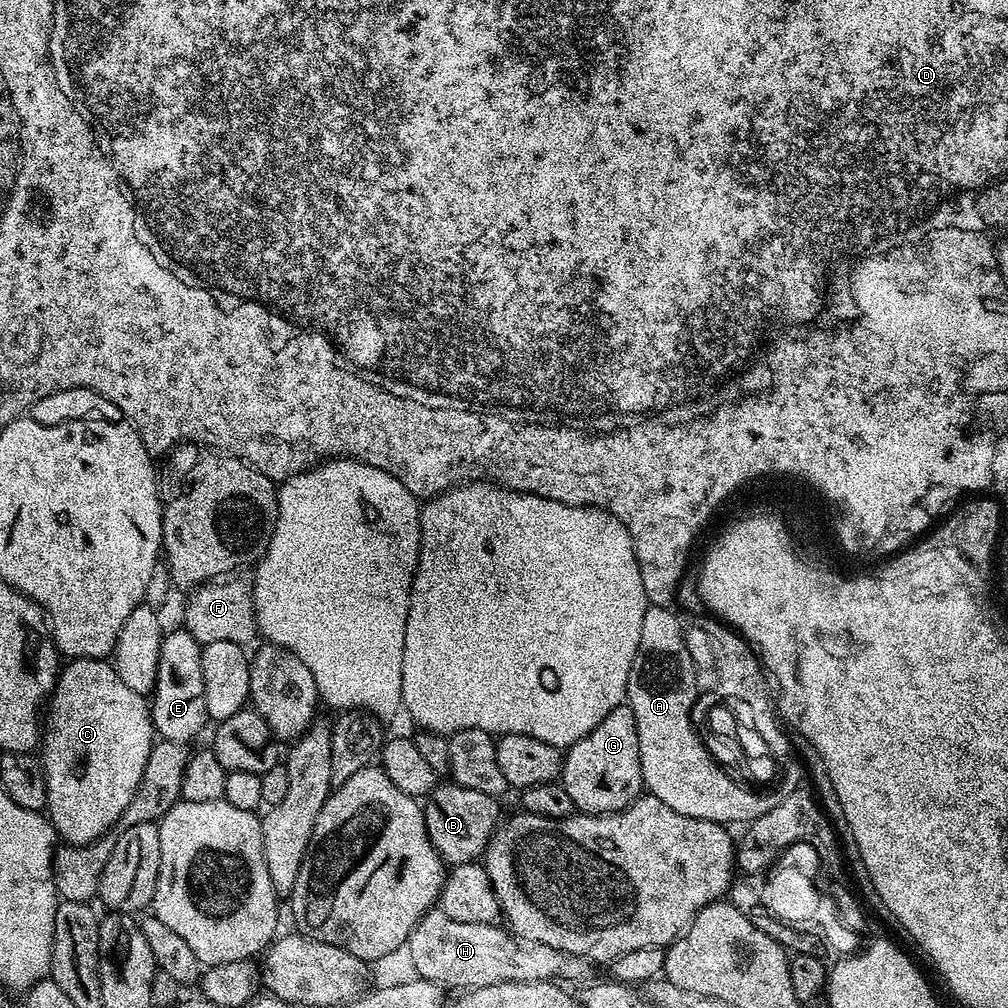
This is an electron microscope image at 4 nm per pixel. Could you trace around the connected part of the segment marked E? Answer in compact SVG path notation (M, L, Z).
M183 630L163 633L160 642L160 665L156 675L156 689L150 693L152 727L162 740L191 745L192 739L209 723L202 682L202 645Z

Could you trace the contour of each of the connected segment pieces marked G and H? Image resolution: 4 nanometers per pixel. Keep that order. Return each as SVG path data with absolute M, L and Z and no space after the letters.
M627 703L619 704L586 738L574 742L563 753L562 767L559 779L564 785L566 794L574 802L577 810L584 814L599 814L602 812L621 812L628 808L645 791L644 779L642 778L642 762L638 754L638 726L634 722L634 710Z
M437 906L416 923L408 936L406 953L421 979L448 988L454 986L456 990L481 988L508 981L558 979L564 982L584 982L589 979L589 961L581 956L554 950L552 946L534 942L533 939L516 937L511 931L501 928L486 923L457 922Z

